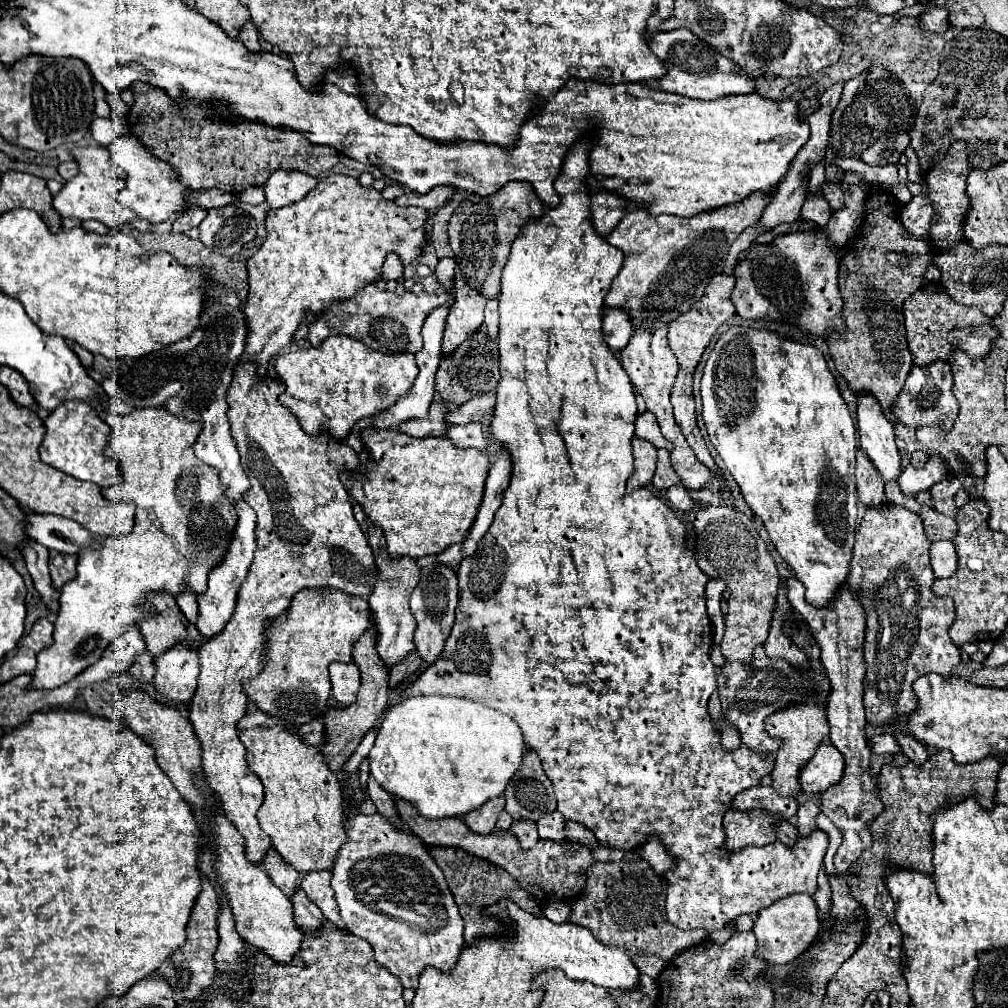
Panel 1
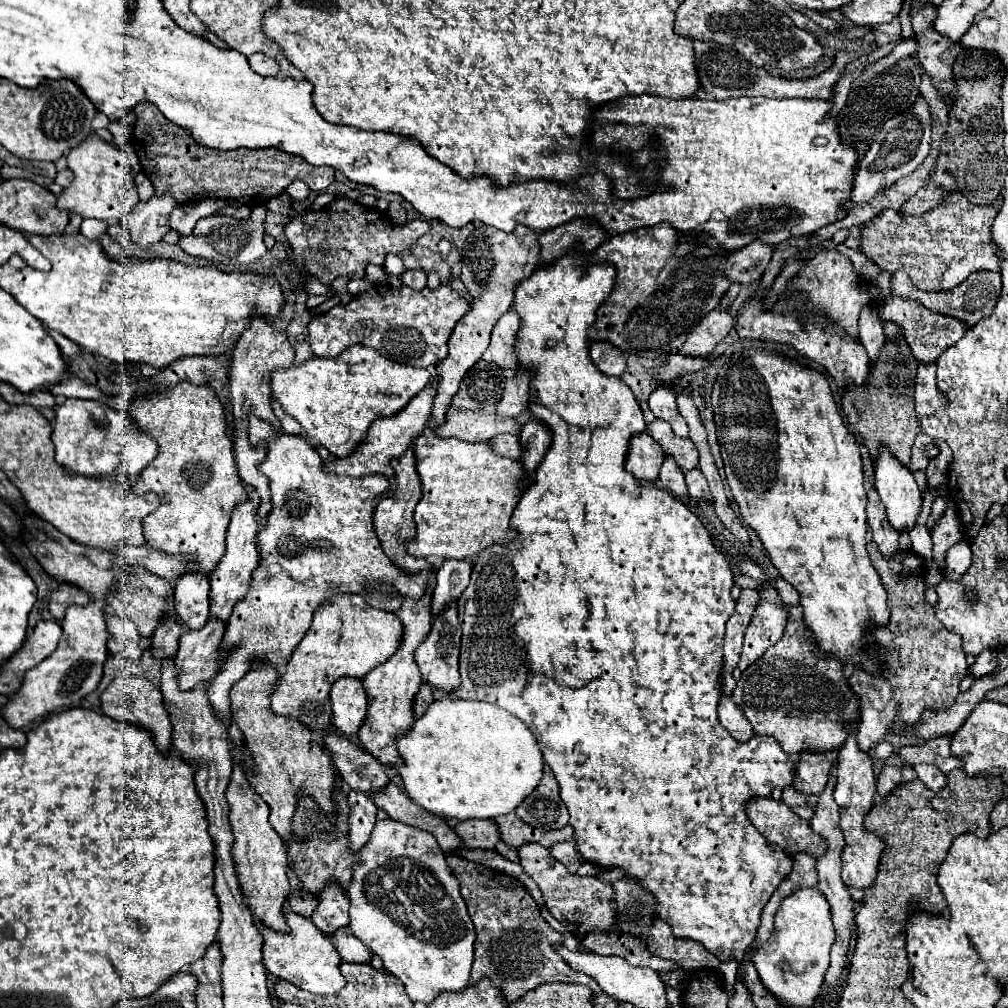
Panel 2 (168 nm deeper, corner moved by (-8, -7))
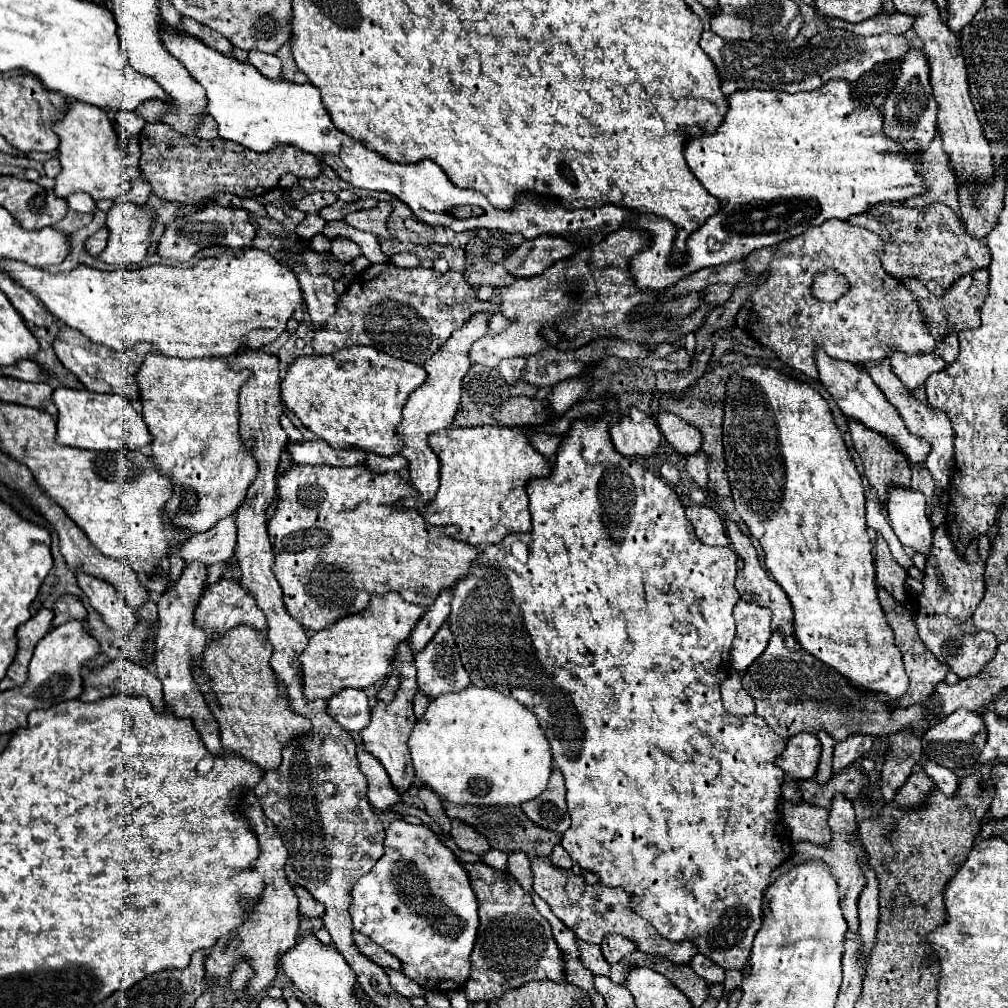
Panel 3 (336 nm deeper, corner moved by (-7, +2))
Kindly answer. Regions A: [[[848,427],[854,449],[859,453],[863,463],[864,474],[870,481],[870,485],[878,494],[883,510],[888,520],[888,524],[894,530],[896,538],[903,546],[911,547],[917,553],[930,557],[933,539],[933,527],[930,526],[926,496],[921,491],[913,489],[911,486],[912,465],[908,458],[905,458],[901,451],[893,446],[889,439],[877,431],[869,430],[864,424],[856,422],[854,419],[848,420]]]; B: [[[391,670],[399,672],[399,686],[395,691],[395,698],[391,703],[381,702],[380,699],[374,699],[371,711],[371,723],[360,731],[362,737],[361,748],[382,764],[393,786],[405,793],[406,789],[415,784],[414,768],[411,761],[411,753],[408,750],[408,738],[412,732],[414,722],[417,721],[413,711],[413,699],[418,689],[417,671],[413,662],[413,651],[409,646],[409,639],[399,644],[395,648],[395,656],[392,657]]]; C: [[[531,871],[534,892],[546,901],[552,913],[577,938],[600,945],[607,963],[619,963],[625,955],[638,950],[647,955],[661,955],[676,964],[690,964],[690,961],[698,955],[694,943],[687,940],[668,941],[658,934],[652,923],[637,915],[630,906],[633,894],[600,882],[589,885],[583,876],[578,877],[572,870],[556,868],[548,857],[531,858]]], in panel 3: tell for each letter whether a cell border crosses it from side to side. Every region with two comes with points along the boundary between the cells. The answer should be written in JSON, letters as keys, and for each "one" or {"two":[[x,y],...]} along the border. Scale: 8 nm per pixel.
{"A":{"two":[[910,486],[893,485],[886,492],[887,497],[884,504]]},"B":"one","C":{"two":[[600,945],[602,939],[608,933],[616,933],[630,939],[638,949]]}}

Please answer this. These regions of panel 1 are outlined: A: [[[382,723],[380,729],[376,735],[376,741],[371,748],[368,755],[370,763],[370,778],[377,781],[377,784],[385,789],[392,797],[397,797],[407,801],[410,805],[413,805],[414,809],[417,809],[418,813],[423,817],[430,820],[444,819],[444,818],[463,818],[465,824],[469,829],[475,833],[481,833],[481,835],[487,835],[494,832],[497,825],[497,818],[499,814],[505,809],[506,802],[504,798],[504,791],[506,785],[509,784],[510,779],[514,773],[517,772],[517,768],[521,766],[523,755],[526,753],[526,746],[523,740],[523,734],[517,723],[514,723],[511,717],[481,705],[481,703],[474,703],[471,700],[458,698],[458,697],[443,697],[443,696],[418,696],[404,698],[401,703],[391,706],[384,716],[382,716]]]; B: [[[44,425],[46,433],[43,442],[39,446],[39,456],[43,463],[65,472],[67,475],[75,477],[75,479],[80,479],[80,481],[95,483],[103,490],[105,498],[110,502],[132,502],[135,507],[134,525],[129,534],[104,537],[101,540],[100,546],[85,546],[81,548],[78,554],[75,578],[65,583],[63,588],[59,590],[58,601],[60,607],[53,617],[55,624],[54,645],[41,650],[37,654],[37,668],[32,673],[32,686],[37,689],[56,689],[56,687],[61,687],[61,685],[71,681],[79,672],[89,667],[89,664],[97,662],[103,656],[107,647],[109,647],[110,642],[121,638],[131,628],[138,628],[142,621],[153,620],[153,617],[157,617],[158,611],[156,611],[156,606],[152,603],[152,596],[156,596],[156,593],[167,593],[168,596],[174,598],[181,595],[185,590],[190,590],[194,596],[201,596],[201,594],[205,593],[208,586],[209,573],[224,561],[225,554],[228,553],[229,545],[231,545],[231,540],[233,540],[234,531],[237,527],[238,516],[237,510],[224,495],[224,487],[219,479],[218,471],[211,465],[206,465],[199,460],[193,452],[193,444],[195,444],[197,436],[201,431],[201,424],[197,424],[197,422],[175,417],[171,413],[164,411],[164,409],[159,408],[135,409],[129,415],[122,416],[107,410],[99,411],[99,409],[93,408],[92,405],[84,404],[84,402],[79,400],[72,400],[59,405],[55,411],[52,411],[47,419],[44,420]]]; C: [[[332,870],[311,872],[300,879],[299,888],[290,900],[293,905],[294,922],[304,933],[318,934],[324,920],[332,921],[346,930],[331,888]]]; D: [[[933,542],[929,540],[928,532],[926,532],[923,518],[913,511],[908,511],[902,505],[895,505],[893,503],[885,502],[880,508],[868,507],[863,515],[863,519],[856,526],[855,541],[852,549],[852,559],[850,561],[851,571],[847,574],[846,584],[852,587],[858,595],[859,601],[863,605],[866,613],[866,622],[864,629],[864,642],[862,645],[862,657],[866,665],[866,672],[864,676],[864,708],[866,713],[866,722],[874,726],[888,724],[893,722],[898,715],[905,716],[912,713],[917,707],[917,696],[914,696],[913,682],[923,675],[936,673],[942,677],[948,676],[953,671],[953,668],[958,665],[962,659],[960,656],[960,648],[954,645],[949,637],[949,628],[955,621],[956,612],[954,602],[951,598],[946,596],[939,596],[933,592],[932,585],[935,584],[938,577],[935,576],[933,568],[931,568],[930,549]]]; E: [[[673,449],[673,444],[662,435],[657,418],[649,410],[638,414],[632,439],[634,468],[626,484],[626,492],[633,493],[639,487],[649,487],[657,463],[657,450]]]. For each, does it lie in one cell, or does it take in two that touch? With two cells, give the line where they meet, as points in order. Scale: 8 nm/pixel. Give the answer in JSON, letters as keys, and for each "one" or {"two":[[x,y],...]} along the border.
{"A":{"two":[[503,796],[497,795],[489,798],[483,804],[461,817]]},"B":{"two":[[101,411],[110,431],[104,451],[117,462],[121,475],[121,481],[104,492]]},"C":{"two":[[299,888],[304,891],[306,896],[326,919]]},"D":"one","E":{"two":[[634,438],[641,438],[658,449]]}}

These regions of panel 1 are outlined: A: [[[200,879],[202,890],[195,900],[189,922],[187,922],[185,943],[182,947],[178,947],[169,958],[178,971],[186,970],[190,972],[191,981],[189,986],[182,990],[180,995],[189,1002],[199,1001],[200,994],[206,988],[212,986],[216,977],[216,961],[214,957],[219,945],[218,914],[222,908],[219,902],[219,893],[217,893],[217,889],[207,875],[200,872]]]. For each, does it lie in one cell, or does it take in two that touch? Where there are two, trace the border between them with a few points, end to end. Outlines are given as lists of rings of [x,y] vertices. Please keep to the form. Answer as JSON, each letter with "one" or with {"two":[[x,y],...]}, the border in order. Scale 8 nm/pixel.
{"A":"one"}

